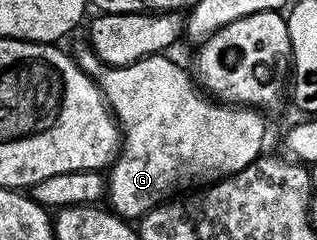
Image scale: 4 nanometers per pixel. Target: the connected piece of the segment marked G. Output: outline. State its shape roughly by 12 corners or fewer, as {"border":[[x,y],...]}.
{"border":[[166,54],[78,66],[118,121],[114,215],[214,184],[264,152],[261,111]]}

